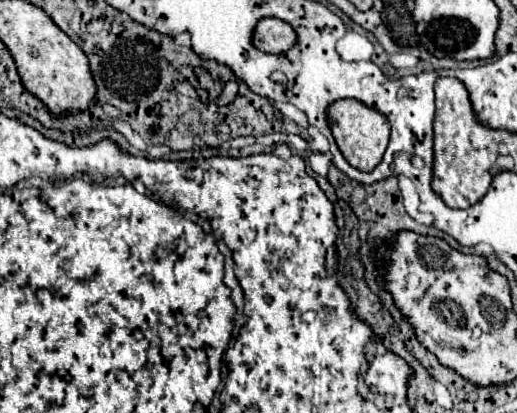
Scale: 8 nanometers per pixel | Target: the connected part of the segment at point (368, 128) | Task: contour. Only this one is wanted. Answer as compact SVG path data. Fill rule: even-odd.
M340 99L330 105L328 123L330 123L332 135L342 151L342 155L346 157L346 161L352 167L368 173L382 161L382 155L384 155L384 151L388 147L388 139L390 139L390 123L386 119L386 115L382 115L374 107L364 105L358 99Z

